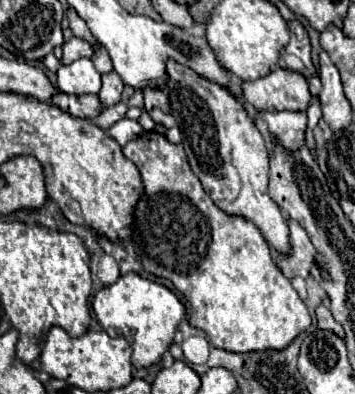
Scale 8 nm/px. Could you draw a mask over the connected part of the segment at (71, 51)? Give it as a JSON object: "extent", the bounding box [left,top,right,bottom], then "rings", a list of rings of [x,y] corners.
{"extent":[61,38,93,66],"rings":[[[71,38],[69,42],[65,42],[63,44],[63,58],[61,58],[61,64],[63,66],[69,66],[71,62],[75,62],[77,58],[81,58],[81,56],[91,56],[93,54],[93,50],[91,50],[91,44],[89,42],[85,42],[85,40],[81,40],[81,38]]]}

